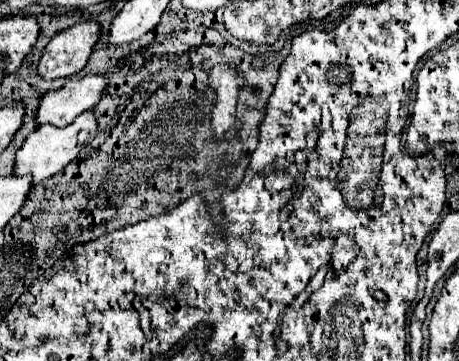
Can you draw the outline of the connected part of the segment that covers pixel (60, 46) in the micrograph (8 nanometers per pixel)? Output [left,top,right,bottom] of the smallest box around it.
[37,20,99,80]

